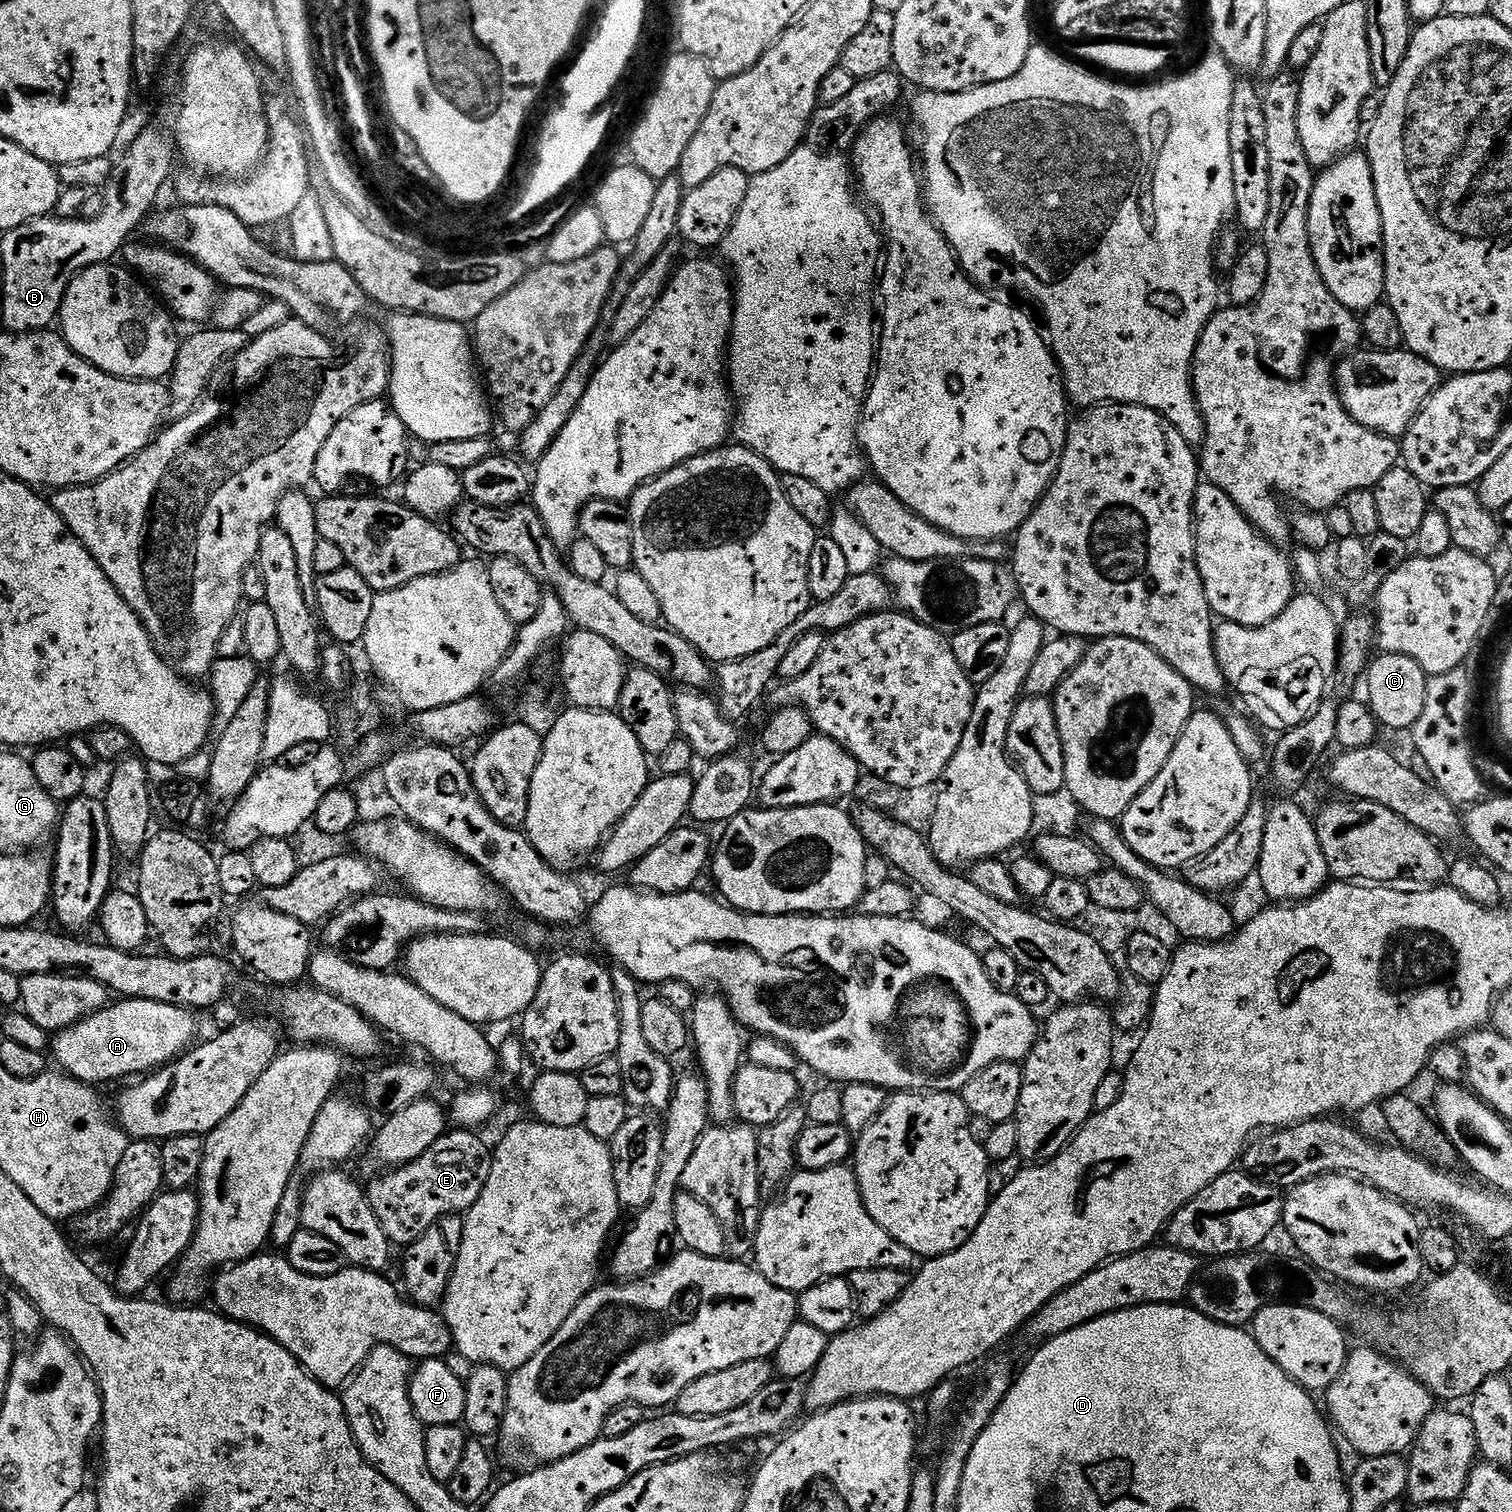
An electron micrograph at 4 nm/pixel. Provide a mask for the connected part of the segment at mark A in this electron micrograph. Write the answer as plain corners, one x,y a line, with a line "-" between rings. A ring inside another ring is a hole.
117,999
109,1003
99,1012
77,1021
66,1028
59,1037
60,1044
64,1047
63,1071
72,1079
93,1086
101,1086
107,1080
120,1080
123,1076
136,1076
159,1070
165,1064
184,1055
193,1047
196,1036
196,1020
191,1011
179,1008
173,1004
163,1004
153,1000

